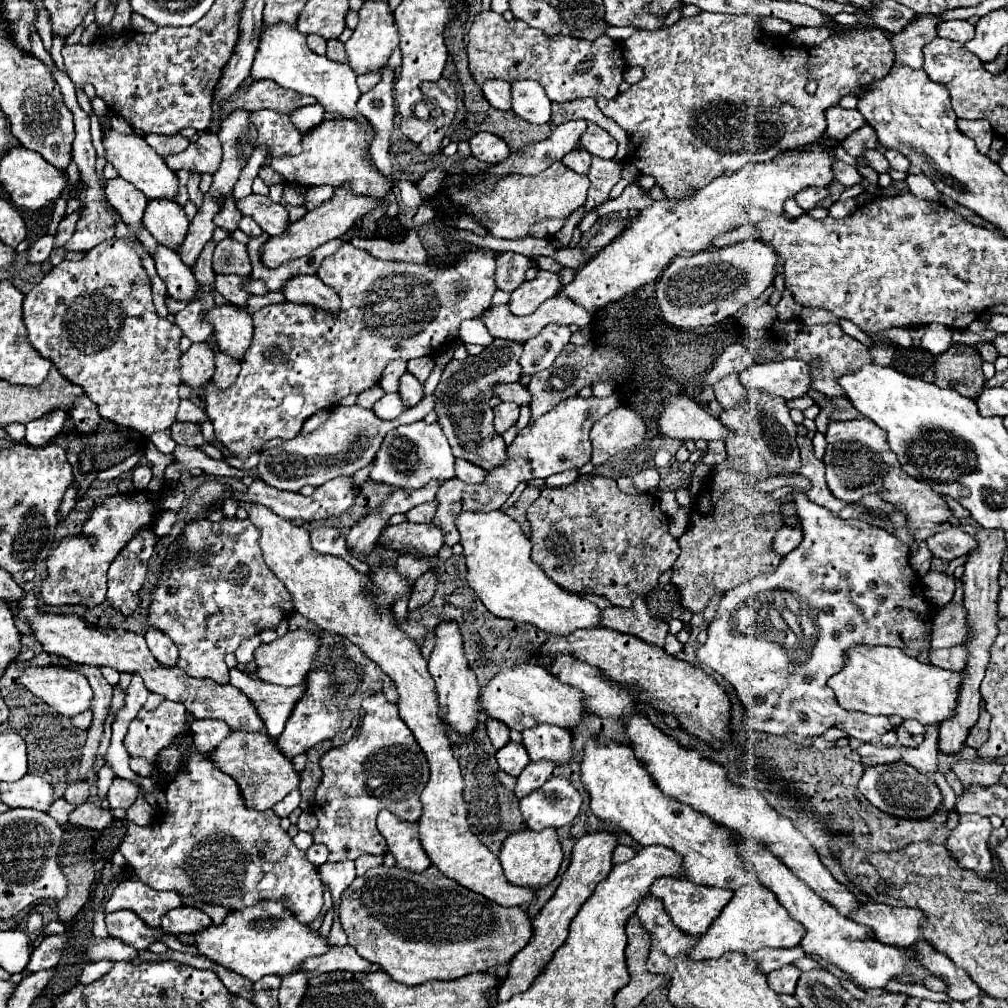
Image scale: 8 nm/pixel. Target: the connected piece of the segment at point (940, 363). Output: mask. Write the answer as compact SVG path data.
M952 345L948 351L940 353L936 359L936 381L938 387L950 387L962 393L964 397L974 397L974 389L980 387L984 391L984 375L982 375L982 359L974 347L968 345Z

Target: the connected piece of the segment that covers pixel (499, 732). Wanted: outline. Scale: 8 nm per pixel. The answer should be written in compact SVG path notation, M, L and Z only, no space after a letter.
M488 719L486 723L486 731L488 731L488 737L490 737L490 743L494 749L502 749L510 737L508 737L508 727L496 719Z

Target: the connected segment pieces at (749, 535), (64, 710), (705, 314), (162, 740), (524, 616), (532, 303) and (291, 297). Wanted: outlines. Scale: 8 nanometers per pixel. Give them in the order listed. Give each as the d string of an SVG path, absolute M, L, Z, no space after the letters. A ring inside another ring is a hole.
M714 467L692 501L686 533L678 537L682 551L672 565L672 583L680 593L682 607L690 613L702 613L714 595L762 573L774 573L782 555L772 551L772 539L780 527L784 527L780 501L768 499L768 491L756 489L754 477L732 471L732 467L724 471ZM760 517L768 517L768 521L758 521Z
M26 667L22 685L54 707L60 715L74 717L90 709L92 687L80 671L50 667Z
M750 239L750 241L730 245L730 247L702 251L696 255L674 259L664 269L664 273L660 277L660 283L656 287L656 301L658 301L662 317L670 325L690 331L700 325L720 323L722 319L734 315L738 309L742 309L744 305L748 305L756 297L760 297L772 285L774 275L776 275L776 251L758 239Z
M164 701L154 711L140 711L130 723L124 745L130 755L154 759L160 749L172 745L186 729L186 711L180 703Z
M500 509L488 513L464 511L456 519L456 529L460 531L460 545L468 567L466 581L492 615L516 623L530 623L536 629L556 635L600 625L600 609L594 603L558 587L530 559L530 541L510 515Z
M540 271L540 275L532 281L524 281L516 291L510 295L510 311L516 317L534 313L546 299L554 297L560 291L560 277L558 273Z
M296 275L284 283L280 293L286 297L286 301L292 303L314 305L330 313L338 313L340 309L340 297L336 291L324 285L316 275Z

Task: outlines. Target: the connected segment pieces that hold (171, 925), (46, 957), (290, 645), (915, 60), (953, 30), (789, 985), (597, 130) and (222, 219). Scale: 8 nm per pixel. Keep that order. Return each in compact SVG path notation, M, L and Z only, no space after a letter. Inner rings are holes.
M176 907L164 915L160 929L170 935L198 933L204 927L208 927L208 923L210 923L210 917L204 911L192 909L192 907Z
M66 929L64 933L58 935L48 935L42 939L42 943L38 945L38 949L34 949L30 963L26 965L26 969L18 975L12 975L10 979L14 983L20 983L28 973L36 973L36 971L44 971L48 967L56 967L62 959L62 953L66 949L66 943L70 939L70 929Z
M296 629L296 631L288 631L284 637L278 637L276 641L268 643L268 645L260 645L254 653L254 663L258 669L258 677L266 683L274 683L274 685L300 685L310 669L310 663L316 655L316 651L320 649L320 637L310 635L304 629Z
M922 15L920 19L912 21L902 33L892 35L890 43L896 53L896 63L908 65L912 69L922 67L922 49L932 39L936 39L936 27L940 19L936 15Z
M942 21L938 27L938 35L956 43L966 43L974 35L974 25L968 21Z
M784 965L772 973L768 973L768 985L780 995L792 995L796 989L796 981L800 977L800 969L794 965Z
M588 123L586 133L580 137L580 145L590 155L596 155L596 157L602 157L602 159L614 159L616 149L618 149L616 139L596 123Z
M232 195L228 197L228 201L226 201L226 205L214 215L214 223L218 225L218 227L224 227L224 229L228 229L228 231L234 231L236 227L238 227L238 221L240 221L240 211L234 207L234 199L232 199Z

